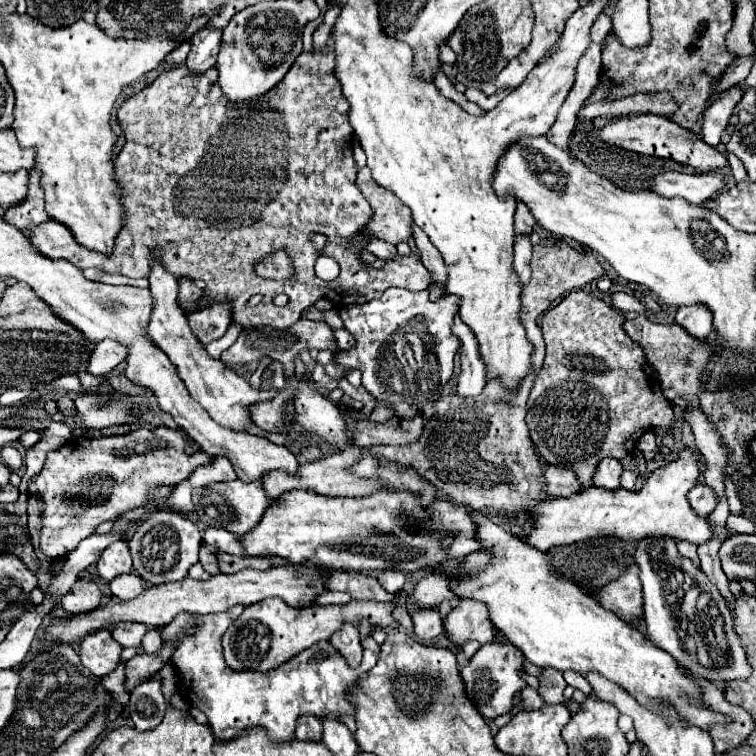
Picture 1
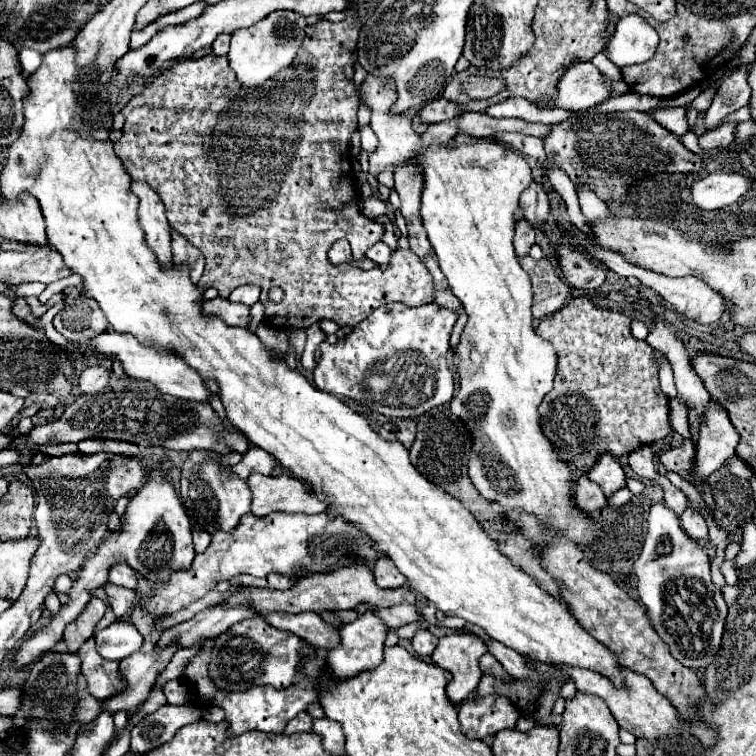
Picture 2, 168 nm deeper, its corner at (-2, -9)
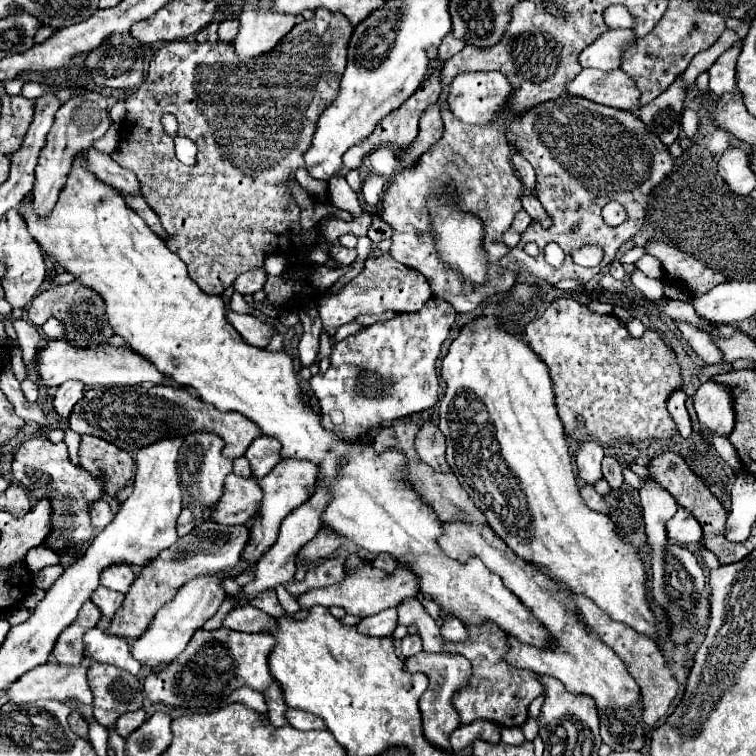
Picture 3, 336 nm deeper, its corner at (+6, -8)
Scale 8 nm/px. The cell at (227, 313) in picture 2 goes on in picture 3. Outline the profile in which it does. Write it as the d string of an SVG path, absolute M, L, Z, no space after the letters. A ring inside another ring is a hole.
M227 310L227 320L243 336L245 342L249 342L253 346L259 346L259 348L267 346L267 342L271 338L271 328L267 324L263 324L261 320L257 320L255 316Z

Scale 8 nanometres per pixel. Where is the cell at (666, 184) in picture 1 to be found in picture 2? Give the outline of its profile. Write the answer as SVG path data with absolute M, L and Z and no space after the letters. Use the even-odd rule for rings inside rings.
M713 173L703 179L699 179L693 185L693 201L701 209L723 209L739 199L745 197L745 193L751 189L753 177L745 173Z

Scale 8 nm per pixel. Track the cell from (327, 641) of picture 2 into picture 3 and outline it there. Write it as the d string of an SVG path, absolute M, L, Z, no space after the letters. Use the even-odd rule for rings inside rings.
M241 606L241 608L231 610L225 616L221 626L239 630L239 632L269 632L269 630L275 630L277 622L273 616L265 614L263 610L255 606Z

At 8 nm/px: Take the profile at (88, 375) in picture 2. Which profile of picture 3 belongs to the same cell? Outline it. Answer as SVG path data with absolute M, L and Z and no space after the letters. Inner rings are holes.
M69 380L69 382L61 384L57 388L57 394L55 394L55 400L53 400L55 412L59 416L67 418L73 410L73 404L77 404L83 398L83 392L85 392L85 384L79 382L79 380Z

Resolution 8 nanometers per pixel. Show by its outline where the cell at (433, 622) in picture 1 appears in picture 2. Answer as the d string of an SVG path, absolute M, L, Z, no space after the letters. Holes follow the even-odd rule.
M417 631L415 637L411 639L413 649L417 655L431 655L433 649L437 647L437 635L433 635L431 631Z

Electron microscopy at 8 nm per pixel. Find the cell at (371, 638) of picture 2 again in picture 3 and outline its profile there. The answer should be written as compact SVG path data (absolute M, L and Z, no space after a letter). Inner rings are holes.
M395 608L367 616L357 624L357 632L365 636L391 636L395 630Z

